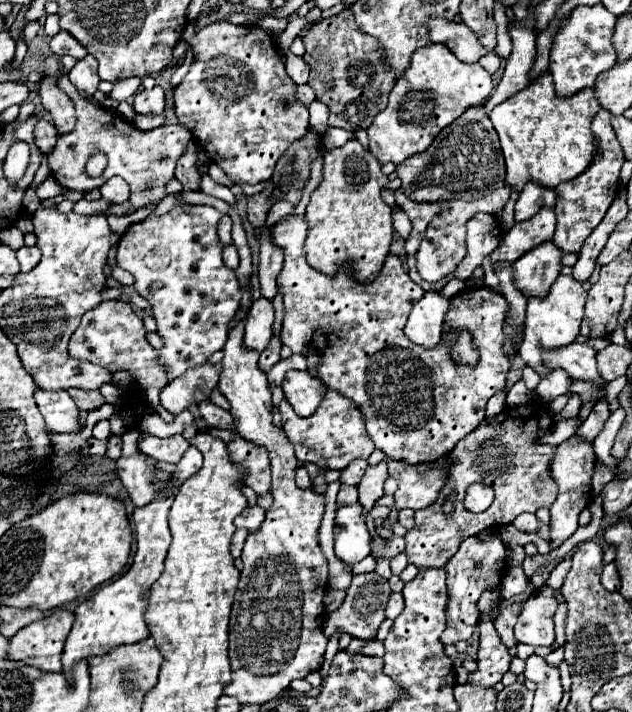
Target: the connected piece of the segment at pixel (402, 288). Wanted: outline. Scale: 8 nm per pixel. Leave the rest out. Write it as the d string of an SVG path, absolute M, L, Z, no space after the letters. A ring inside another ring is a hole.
M287 215L287 217L283 217L283 219L277 223L277 227L273 229L273 241L275 241L279 247L285 249L285 265L283 265L281 275L279 275L279 279L277 279L277 283L279 283L279 287L281 287L283 295L285 295L285 319L283 319L283 329L281 329L281 341L283 341L283 345L287 345L293 353L299 353L299 355L305 355L305 357L307 357L311 351L315 351L315 353L319 355L319 365L317 365L317 375L319 375L319 379L323 379L329 389L333 389L333 391L341 393L343 397L351 399L351 401L361 409L363 419L365 419L365 431L367 431L367 435L371 437L371 441L375 443L375 447L385 453L387 459L405 461L405 463L409 463L409 465L415 465L415 463L421 463L421 461L439 461L439 459L443 459L443 457L451 451L451 447L455 447L455 443L457 443L459 439L463 439L463 435L471 433L471 431L481 423L481 419L485 417L485 405L487 405L489 397L491 397L493 393L505 389L505 377L507 377L507 371L509 371L509 367L511 367L511 359L509 359L509 355L505 353L505 341L507 341L507 333L505 333L507 321L505 321L505 319L507 319L507 311L509 311L507 299L505 299L503 295L499 295L497 291L489 289L489 287L477 287L477 285L473 285L473 287L469 287L469 289L459 291L457 295L451 297L451 307L449 307L449 311L447 311L447 315L445 315L447 319L445 319L445 323L443 323L443 337L441 337L441 341L439 341L433 349L425 349L425 347L413 343L411 339L407 339L407 335L405 335L405 331L403 331L403 329L405 329L405 323L407 323L407 315L409 315L413 303L417 303L417 301L421 299L421 287L411 281L409 273L405 271L405 267L403 267L403 263L401 263L401 259L399 259L397 255L393 255L393 253L387 255L387 259L383 261L383 267L381 267L379 275L377 275L371 283L359 283L357 279L353 279L353 275L351 275L349 269L347 269L347 271L339 271L337 275L325 275L325 273L313 269L313 267L307 263L307 257L305 257L305 249L303 249L305 237L307 237L307 223L305 223L303 217L291 217L291 215ZM463 331L467 331L467 333L471 335L473 347L479 351L479 361L477 361L475 365L457 363L457 361L451 357L451 347L455 347L457 337L459 337L459 333L463 333Z

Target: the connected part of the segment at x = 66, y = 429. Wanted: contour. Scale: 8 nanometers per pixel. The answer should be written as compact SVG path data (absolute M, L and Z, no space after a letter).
M35 391L35 403L51 433L75 433L79 425L79 409L67 391Z

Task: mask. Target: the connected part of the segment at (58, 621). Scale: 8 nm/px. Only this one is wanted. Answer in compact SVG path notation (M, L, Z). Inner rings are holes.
M55 609L49 617L29 623L9 639L9 659L23 659L43 671L61 671L61 653L75 615Z

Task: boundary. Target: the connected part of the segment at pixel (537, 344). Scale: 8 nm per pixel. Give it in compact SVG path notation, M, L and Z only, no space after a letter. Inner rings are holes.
M559 275L557 281L551 285L547 297L527 297L527 317L525 317L525 337L519 347L519 357L525 365L539 369L539 375L545 377L549 371L541 365L541 351L555 349L567 343L573 343L579 335L579 323L583 319L583 305L585 305L587 291L575 281L571 275Z

